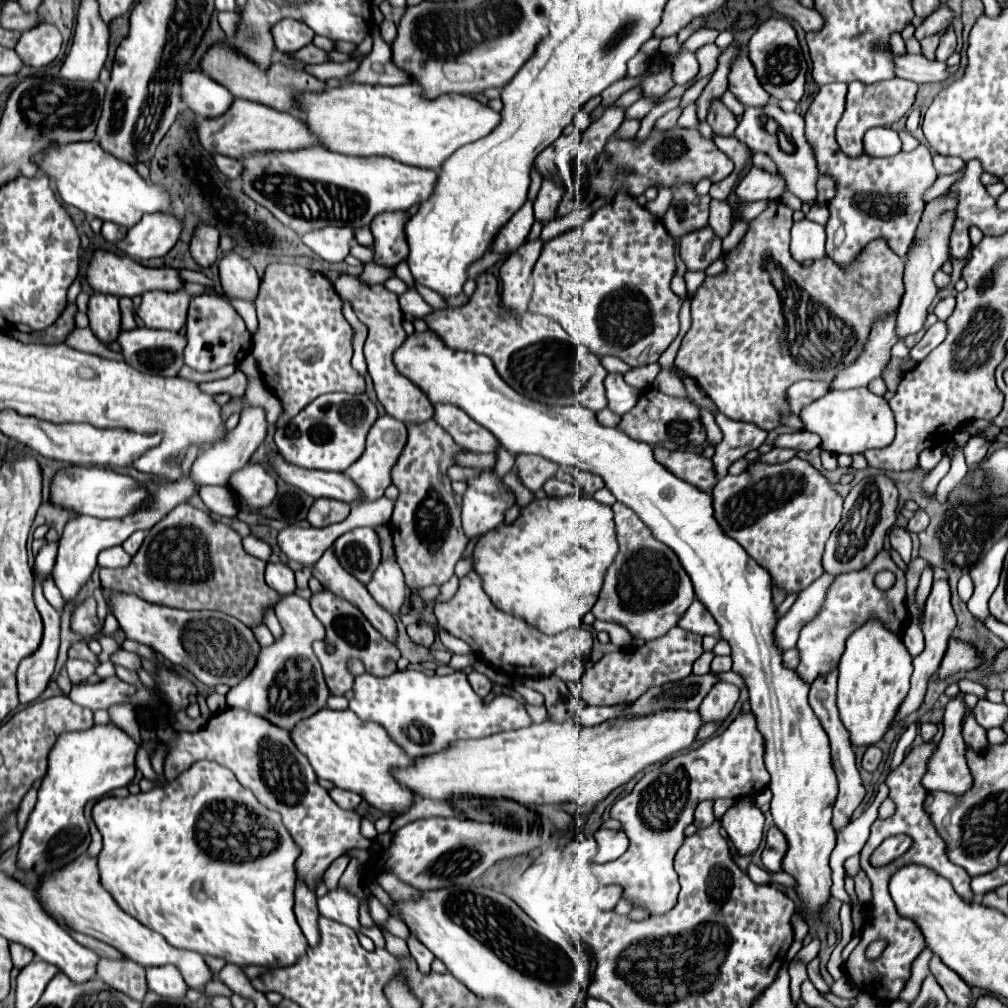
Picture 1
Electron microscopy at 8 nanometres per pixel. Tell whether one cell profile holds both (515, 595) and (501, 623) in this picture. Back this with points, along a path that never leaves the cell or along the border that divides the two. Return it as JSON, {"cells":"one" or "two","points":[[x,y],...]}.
{"cells":"two","points":[[471,571],[478,574],[482,581],[484,592],[486,592],[488,598],[498,610],[523,620],[526,624],[542,632],[542,634],[557,634]]}

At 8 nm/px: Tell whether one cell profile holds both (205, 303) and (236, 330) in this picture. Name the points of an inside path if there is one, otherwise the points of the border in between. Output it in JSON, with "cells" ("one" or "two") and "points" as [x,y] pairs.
{"cells":"one","points":[[221,311]]}

